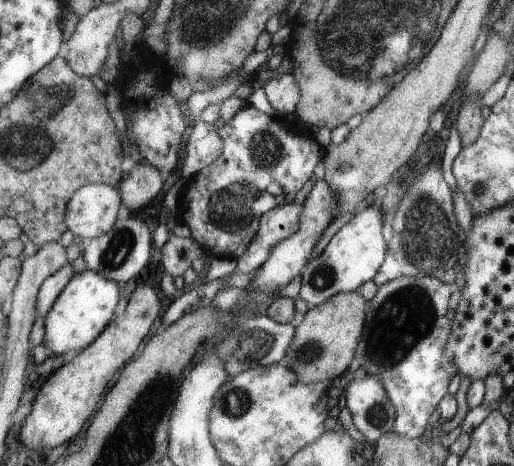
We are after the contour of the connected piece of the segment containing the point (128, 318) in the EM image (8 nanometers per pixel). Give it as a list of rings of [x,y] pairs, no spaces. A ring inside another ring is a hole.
[[[140,285],[125,312],[114,318],[94,343],[48,377],[34,399],[36,405],[21,427],[20,443],[25,450],[58,447],[74,439],[84,429],[86,421],[100,408],[100,401],[107,395],[110,381],[118,377],[136,355],[156,319],[159,319],[160,311],[162,301],[156,289],[150,285]]]

